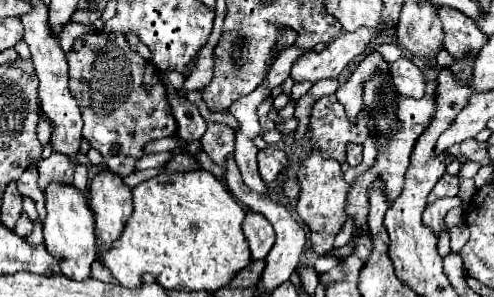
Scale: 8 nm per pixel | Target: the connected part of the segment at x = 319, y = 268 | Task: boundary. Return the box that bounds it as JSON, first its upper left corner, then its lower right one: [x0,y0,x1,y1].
[313,255,339,277]

